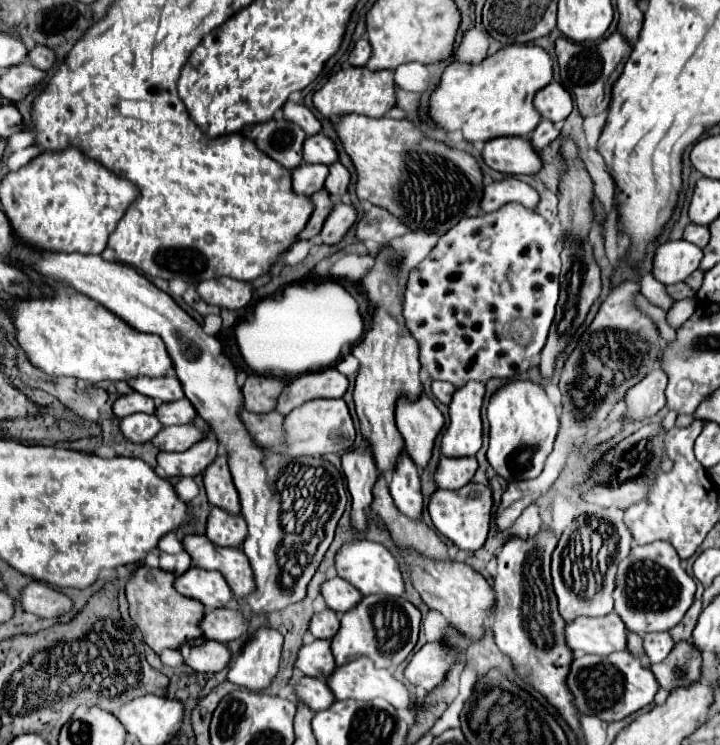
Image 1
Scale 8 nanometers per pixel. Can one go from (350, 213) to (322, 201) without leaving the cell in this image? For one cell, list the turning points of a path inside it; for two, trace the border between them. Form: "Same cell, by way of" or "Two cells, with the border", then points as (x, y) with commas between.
Two cells, with the border (316, 241), (328, 215), (330, 215), (334, 208), (336, 200)

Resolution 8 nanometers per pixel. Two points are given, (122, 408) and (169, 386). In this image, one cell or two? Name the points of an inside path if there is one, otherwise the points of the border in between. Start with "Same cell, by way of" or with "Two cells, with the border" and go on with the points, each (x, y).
Two cells, with the border (133, 390), (137, 391), (138, 393), (141, 393), (142, 395), (147, 395), (148, 397), (155, 399), (155, 402), (158, 403)

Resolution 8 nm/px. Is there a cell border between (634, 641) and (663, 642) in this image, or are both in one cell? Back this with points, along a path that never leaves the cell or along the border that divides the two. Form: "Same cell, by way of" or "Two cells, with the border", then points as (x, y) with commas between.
Two cells, with the border (643, 636), (643, 646), (646, 655), (648, 656), (650, 665)

